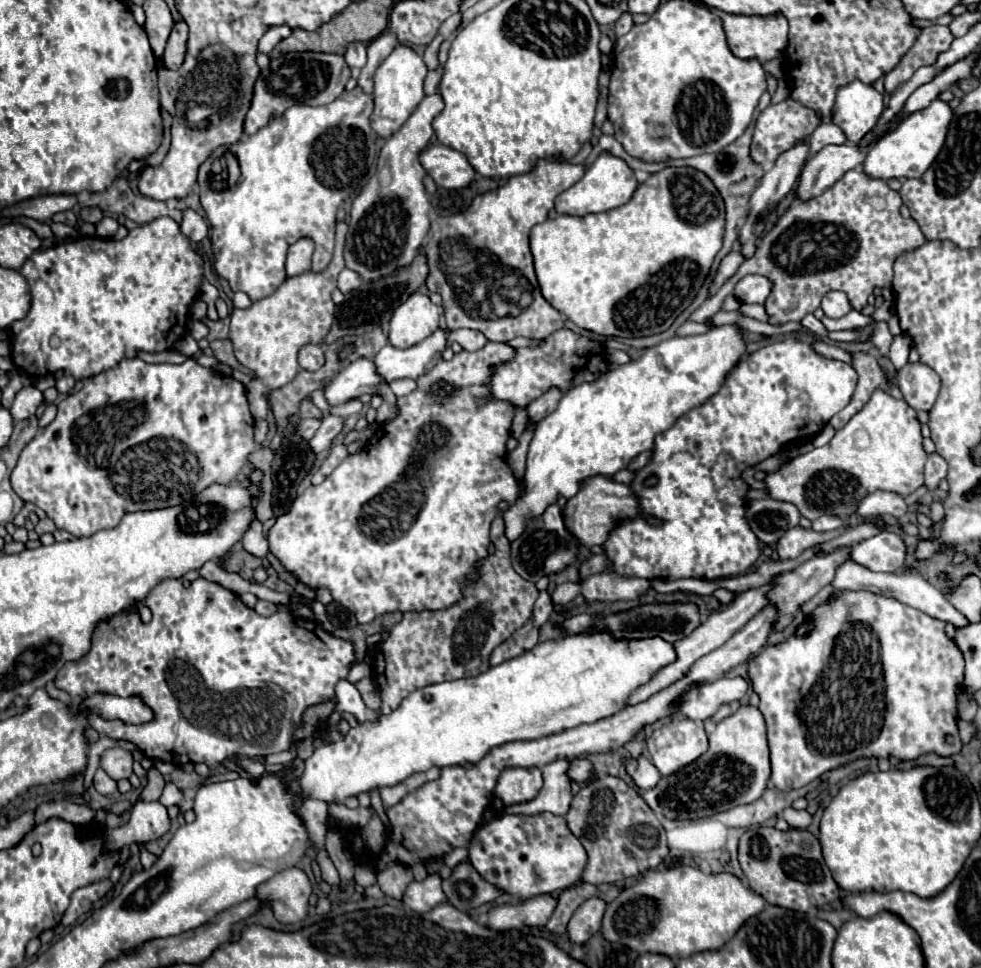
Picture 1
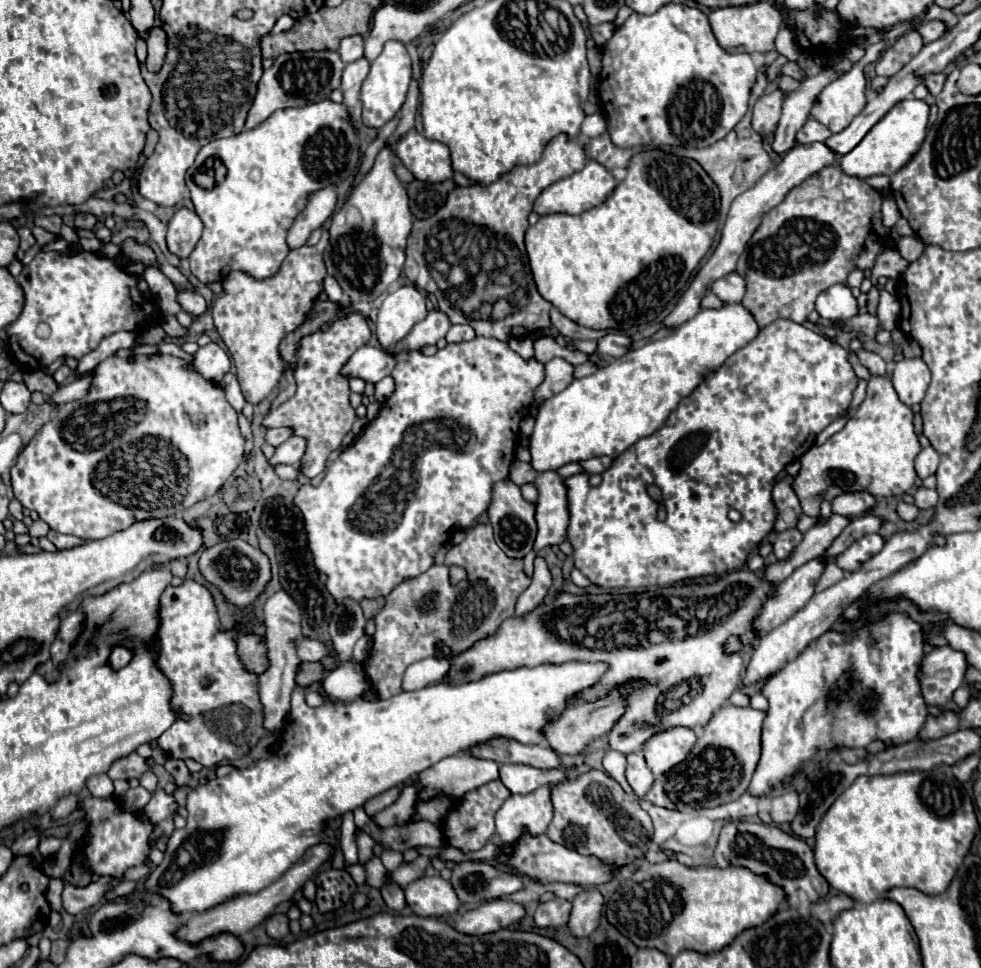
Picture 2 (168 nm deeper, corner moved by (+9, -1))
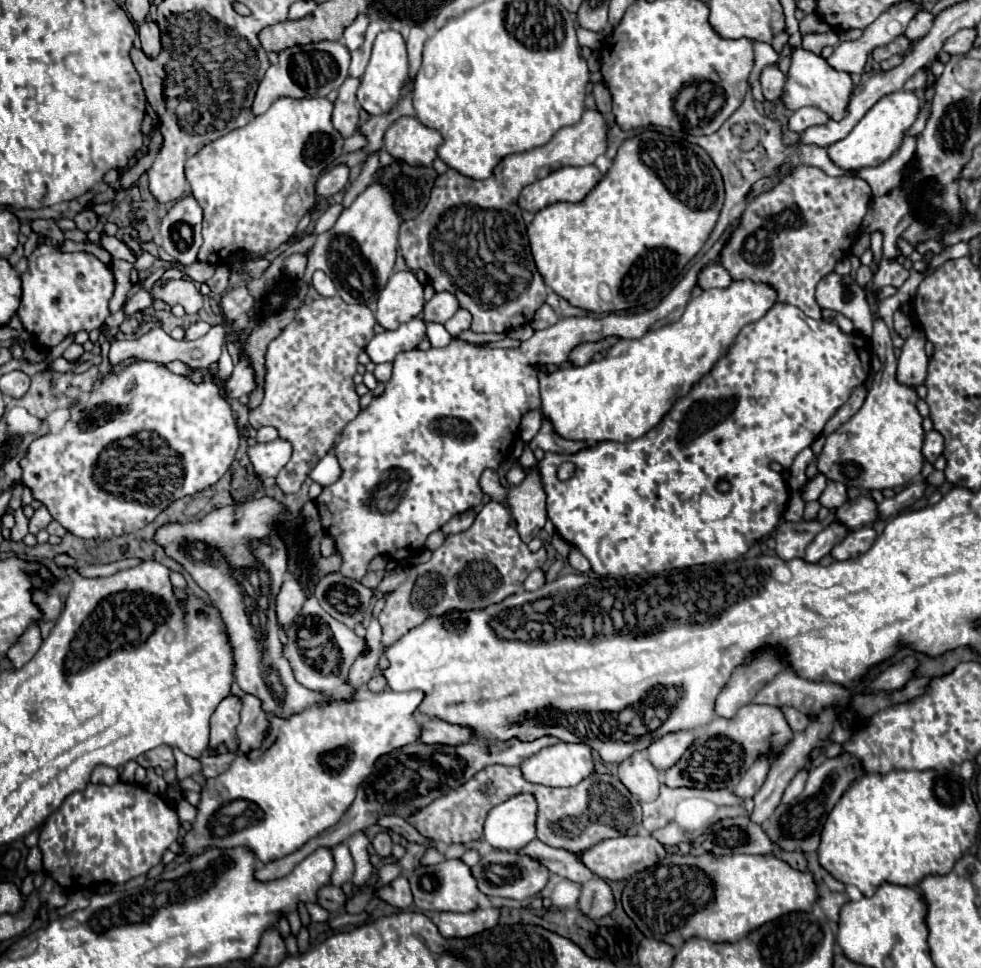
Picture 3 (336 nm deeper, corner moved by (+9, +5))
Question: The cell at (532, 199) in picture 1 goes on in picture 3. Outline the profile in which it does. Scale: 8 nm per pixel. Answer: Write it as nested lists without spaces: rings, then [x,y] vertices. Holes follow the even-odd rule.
[[[586,110],[582,120],[572,126],[560,128],[552,140],[540,148],[522,154],[510,154],[500,160],[494,174],[486,180],[466,178],[456,170],[448,170],[446,174],[438,176],[434,182],[434,190],[426,210],[414,220],[406,220],[400,226],[400,250],[410,270],[424,270],[434,286],[436,292],[450,292],[462,304],[460,308],[472,314],[471,330],[474,332],[508,332],[516,326],[530,324],[536,310],[546,302],[546,286],[542,276],[538,274],[530,246],[526,236],[526,224],[522,220],[522,212],[518,208],[518,196],[522,188],[546,178],[550,172],[564,168],[564,166],[586,166],[592,164],[600,154],[606,152],[606,124],[600,112]],[[486,294],[496,294],[494,302],[484,300]]]

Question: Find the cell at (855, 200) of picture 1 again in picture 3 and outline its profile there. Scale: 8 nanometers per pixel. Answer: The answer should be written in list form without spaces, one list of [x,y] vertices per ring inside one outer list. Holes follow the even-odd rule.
[[[796,164],[794,172],[786,176],[774,190],[754,198],[746,204],[740,226],[732,232],[728,244],[720,254],[720,264],[730,272],[734,280],[752,280],[756,284],[768,284],[776,290],[776,302],[798,306],[806,316],[818,320],[818,302],[814,298],[816,284],[830,272],[844,252],[850,252],[856,230],[854,220],[864,220],[872,202],[872,188],[862,178],[832,178],[816,166]]]

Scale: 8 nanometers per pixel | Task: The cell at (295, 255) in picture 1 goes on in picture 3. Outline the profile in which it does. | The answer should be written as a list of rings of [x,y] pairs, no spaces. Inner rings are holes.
[[[334,166],[328,172],[324,172],[316,182],[316,200],[326,200],[330,194],[340,192],[348,182],[348,168],[346,166]]]

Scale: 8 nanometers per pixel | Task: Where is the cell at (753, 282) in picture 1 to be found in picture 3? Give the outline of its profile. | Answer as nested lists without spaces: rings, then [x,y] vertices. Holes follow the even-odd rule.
[[[710,264],[706,266],[700,274],[698,274],[698,286],[702,290],[710,290],[710,288],[726,288],[732,284],[730,272],[722,266],[722,264]]]

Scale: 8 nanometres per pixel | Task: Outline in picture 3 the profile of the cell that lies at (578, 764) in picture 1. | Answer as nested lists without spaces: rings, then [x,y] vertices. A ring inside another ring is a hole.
[[[422,718],[422,742],[458,746],[468,744],[474,738],[474,730],[460,724],[448,724],[440,718]]]

